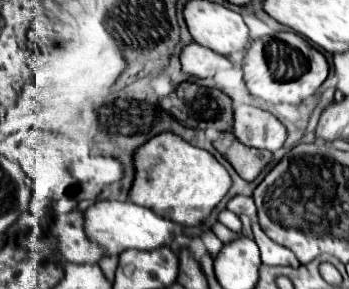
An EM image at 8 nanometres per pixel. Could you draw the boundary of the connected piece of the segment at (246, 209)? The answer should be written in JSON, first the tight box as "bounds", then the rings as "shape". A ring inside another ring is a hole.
{"bounds":[227,196,257,218],"shape":[[[233,196],[229,202],[227,202],[227,208],[231,212],[235,212],[237,216],[241,214],[247,214],[249,218],[255,218],[257,212],[255,212],[255,202],[251,196]]]}

